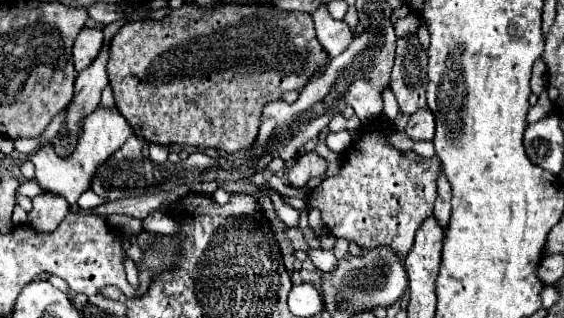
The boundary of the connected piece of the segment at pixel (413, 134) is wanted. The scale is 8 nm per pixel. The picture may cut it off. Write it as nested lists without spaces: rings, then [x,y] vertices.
[[[430,110],[416,112],[410,116],[408,126],[404,130],[412,142],[426,142],[434,138],[434,116]]]

